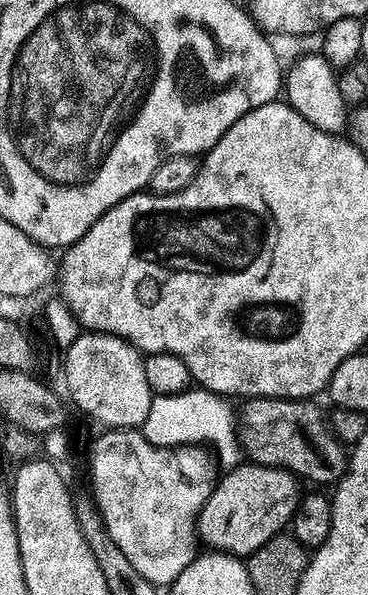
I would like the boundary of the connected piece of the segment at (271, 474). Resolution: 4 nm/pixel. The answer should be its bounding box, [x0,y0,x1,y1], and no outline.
[197,465,301,556]

